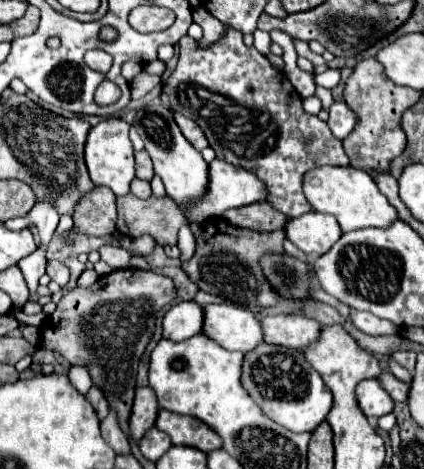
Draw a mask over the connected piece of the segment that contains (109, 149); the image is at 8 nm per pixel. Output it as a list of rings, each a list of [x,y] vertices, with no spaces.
[[[108,117],[94,125],[88,133],[84,157],[94,185],[104,185],[114,191],[114,195],[126,195],[130,191],[130,181],[134,179],[134,151],[128,139],[130,125],[120,117]]]

